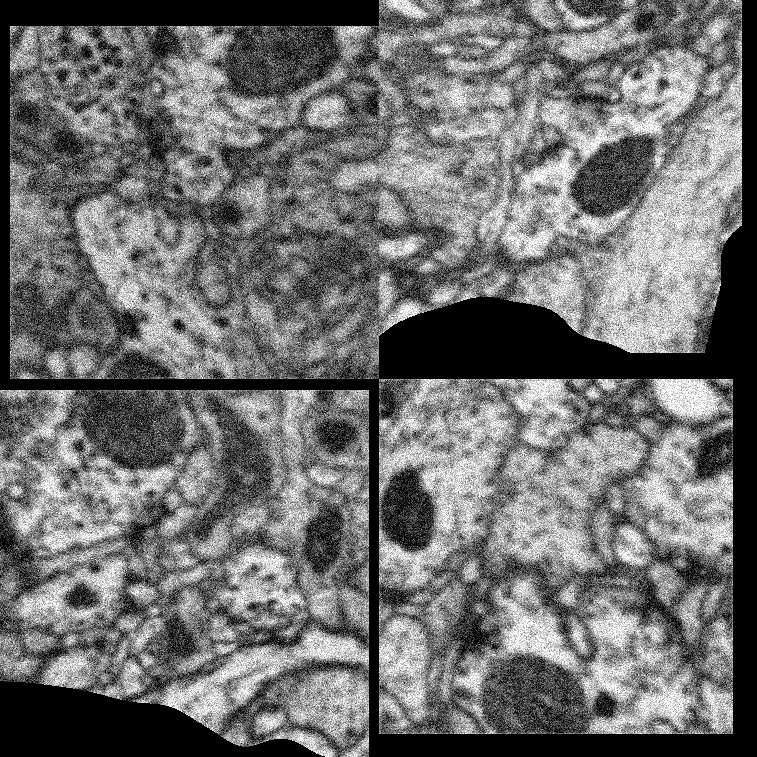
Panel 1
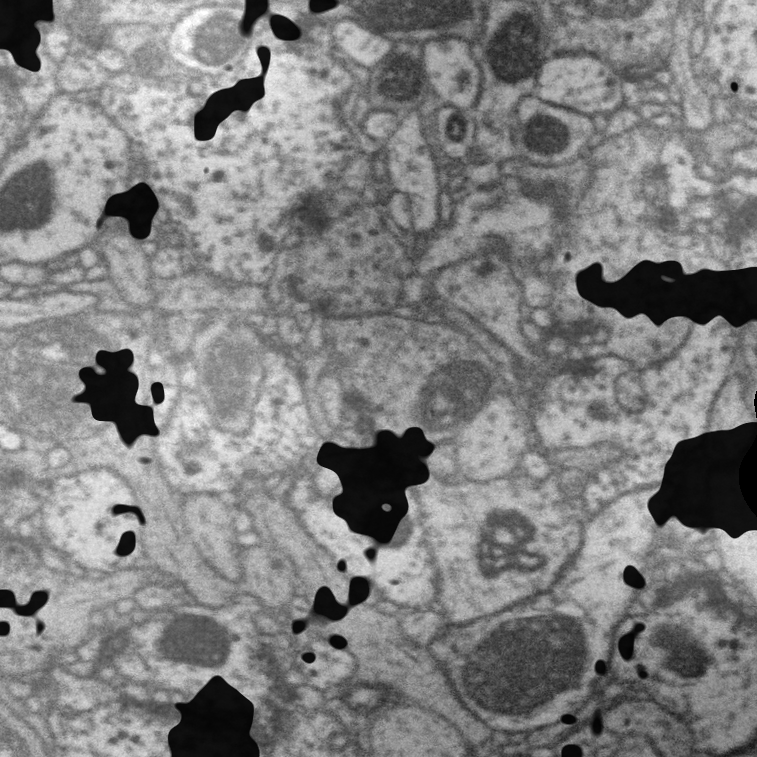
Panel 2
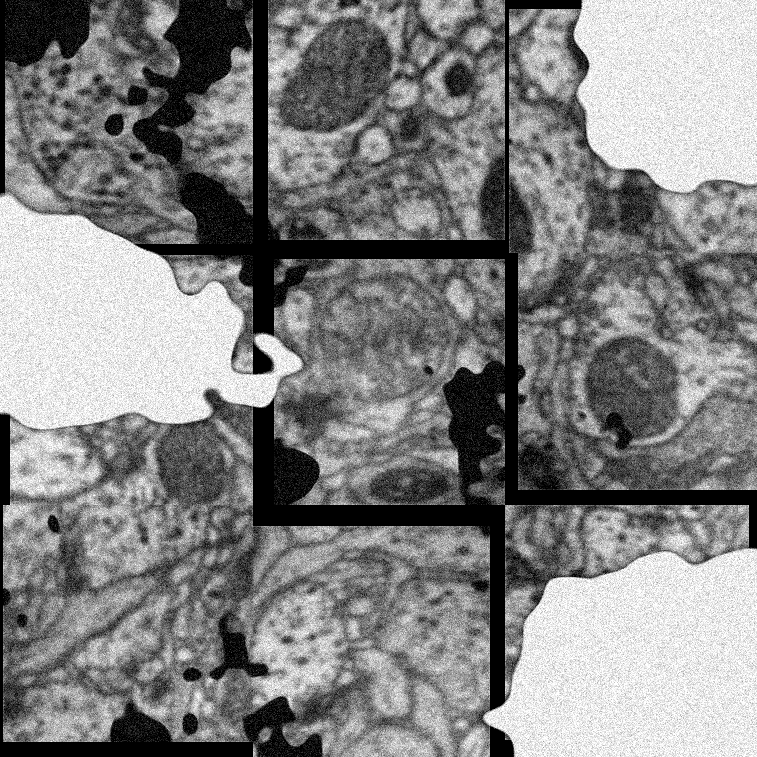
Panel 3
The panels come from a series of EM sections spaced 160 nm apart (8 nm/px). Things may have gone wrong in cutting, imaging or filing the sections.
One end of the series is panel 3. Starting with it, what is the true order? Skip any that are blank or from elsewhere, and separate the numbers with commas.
3, 1, 2

